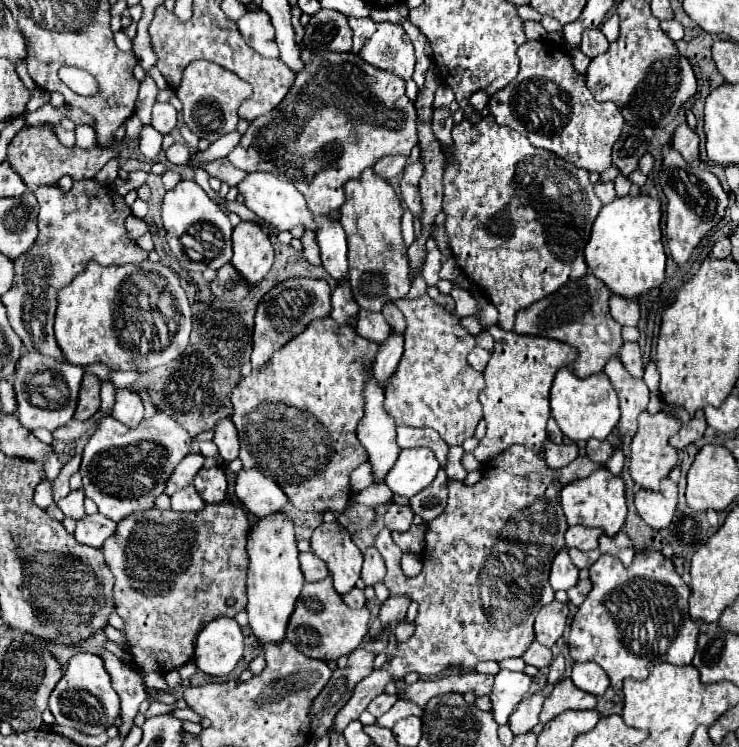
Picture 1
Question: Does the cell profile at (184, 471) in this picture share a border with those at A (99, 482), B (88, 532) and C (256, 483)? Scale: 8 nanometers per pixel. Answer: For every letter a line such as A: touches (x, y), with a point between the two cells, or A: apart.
A: touches (173, 471)
B: apart
C: apart

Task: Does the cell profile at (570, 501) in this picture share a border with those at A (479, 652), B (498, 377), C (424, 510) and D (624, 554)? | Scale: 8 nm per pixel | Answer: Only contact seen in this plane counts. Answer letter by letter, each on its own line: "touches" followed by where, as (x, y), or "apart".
A: touches (565, 485)
B: apart
C: apart
D: touches (614, 535)

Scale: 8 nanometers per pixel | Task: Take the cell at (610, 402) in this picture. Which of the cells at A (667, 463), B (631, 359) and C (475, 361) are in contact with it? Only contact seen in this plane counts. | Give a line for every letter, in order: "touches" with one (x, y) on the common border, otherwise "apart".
A: apart
B: apart
C: apart

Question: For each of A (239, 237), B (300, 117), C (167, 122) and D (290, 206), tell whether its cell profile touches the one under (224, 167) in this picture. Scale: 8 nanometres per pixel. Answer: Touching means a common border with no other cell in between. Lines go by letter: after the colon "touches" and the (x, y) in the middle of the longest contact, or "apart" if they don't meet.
A: apart
B: touches (235, 166)
C: apart
D: touches (242, 179)

